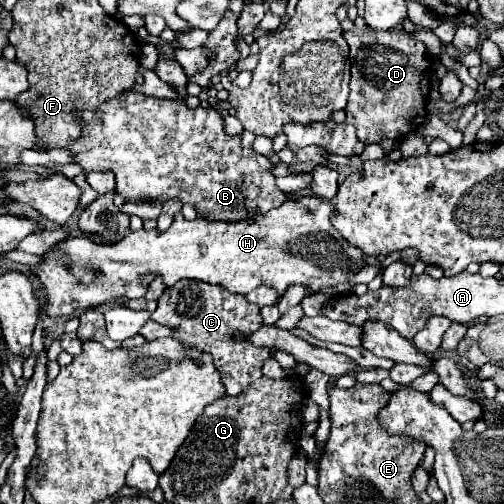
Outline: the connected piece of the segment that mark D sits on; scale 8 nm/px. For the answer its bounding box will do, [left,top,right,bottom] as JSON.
[344,28,432,144]

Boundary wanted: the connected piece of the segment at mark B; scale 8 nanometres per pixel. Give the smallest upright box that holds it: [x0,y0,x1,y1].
[66,90,286,222]

